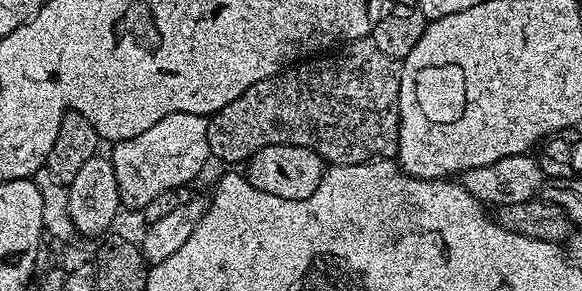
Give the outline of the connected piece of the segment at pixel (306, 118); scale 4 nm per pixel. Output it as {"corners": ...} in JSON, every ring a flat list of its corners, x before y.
{"corners":[[370,39,361,41,349,41,342,46,340,53,332,52,330,55,319,55,314,59,303,59,298,63,286,68,282,73,274,73,269,79,261,83,253,83,249,91,237,95,233,103,225,103,221,111,210,114,208,123,208,151,216,161,228,161,235,165,246,163,261,147,270,145,296,145,297,147,309,147,309,151,317,151,324,162,331,165,360,165,366,161,377,161,380,159,391,159,399,152,399,96,401,95,401,75,403,74,400,62,396,58,385,55,385,51,377,51,377,47]]}

